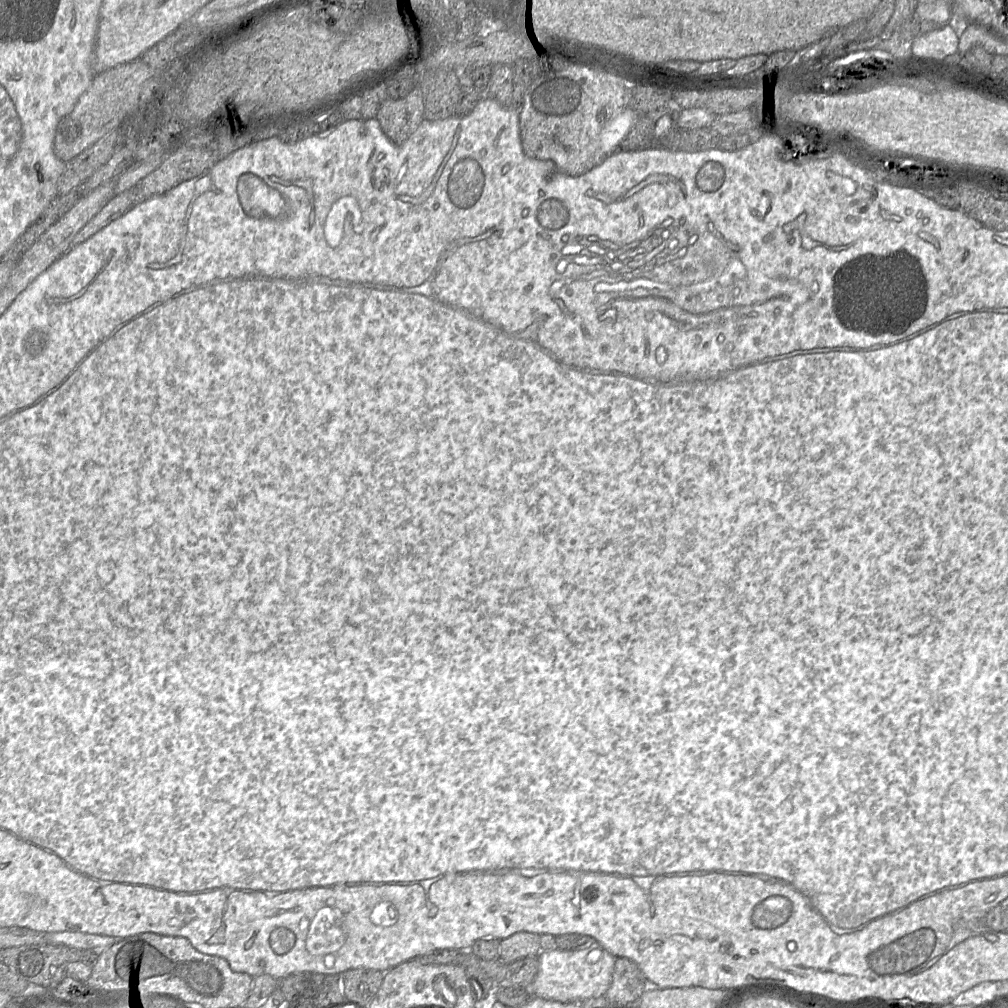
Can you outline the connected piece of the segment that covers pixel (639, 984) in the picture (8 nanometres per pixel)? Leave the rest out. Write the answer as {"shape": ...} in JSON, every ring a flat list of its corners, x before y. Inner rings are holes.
{"shape":[[617,958,612,982,604,995,610,1004,637,1000,648,988,648,981,636,963,627,958]]}

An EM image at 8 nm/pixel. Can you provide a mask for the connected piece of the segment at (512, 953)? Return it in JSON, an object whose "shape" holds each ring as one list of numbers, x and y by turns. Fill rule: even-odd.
{"shape":[[518,932,501,940,499,959,511,964,528,956,538,956,541,952,540,936,532,932]]}

